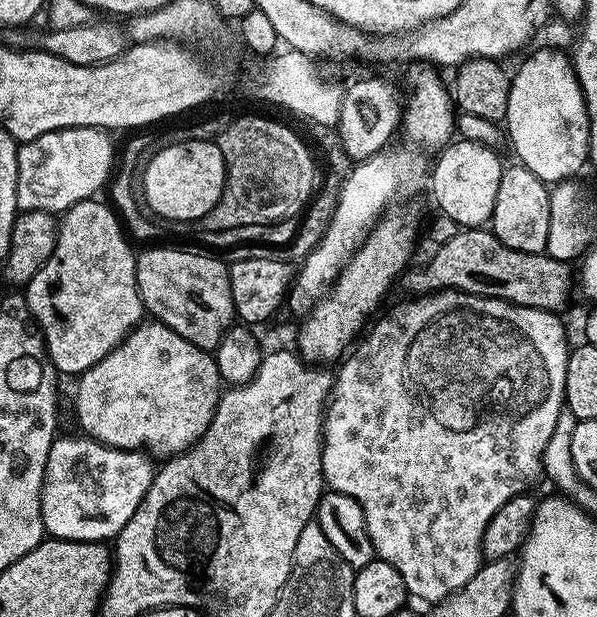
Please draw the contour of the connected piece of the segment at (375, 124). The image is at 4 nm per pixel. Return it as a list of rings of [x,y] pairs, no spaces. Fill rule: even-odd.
[[[370,76],[367,80],[358,80],[355,84],[345,85],[340,118],[336,127],[344,150],[352,161],[361,162],[372,158],[393,141],[390,139],[393,138],[394,132],[396,136],[399,131],[403,107],[400,92],[398,96],[397,90],[378,76]]]

